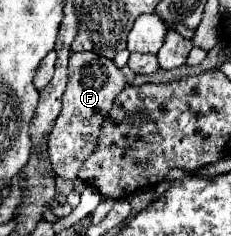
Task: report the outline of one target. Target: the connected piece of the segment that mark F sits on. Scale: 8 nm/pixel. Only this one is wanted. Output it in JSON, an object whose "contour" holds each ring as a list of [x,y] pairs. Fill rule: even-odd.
{"contour":[[[72,53],[68,65],[68,85],[62,95],[62,111],[56,119],[56,125],[48,137],[48,153],[52,167],[58,177],[74,179],[82,161],[94,151],[96,137],[104,115],[110,111],[116,95],[126,87],[122,71],[114,61],[104,59],[96,53]]]}

